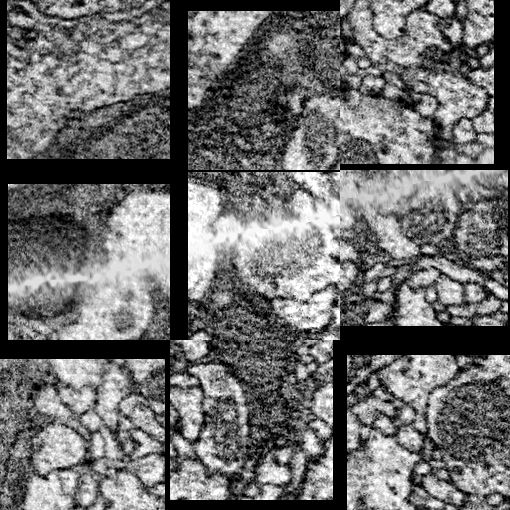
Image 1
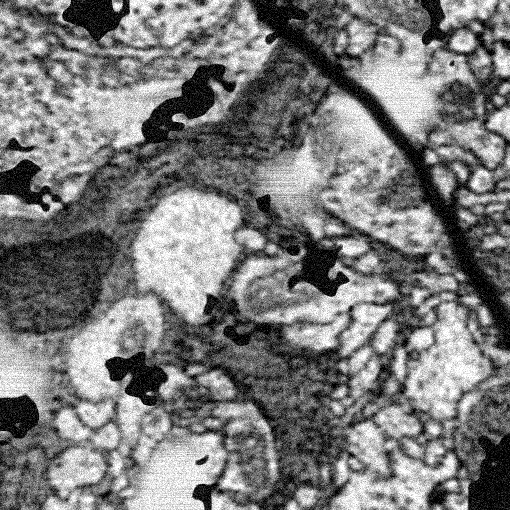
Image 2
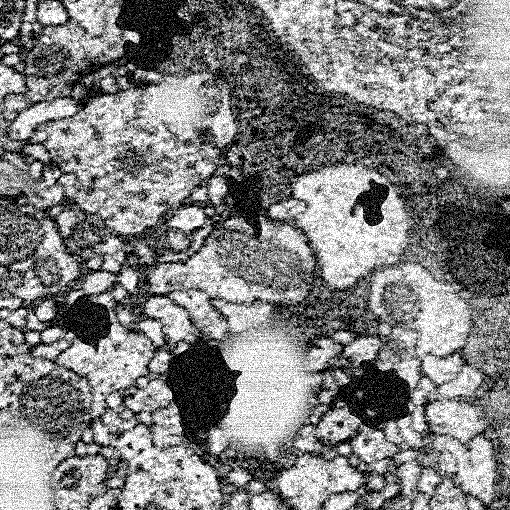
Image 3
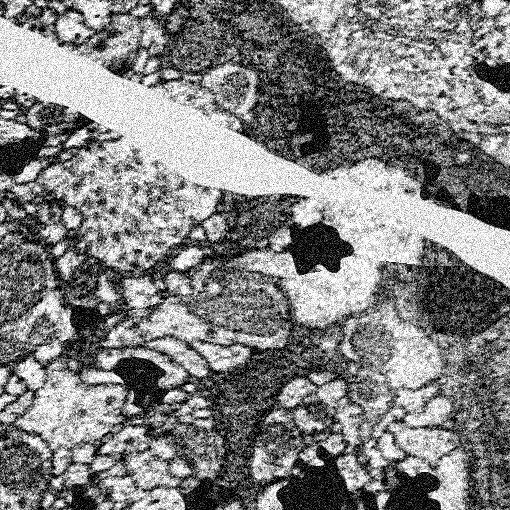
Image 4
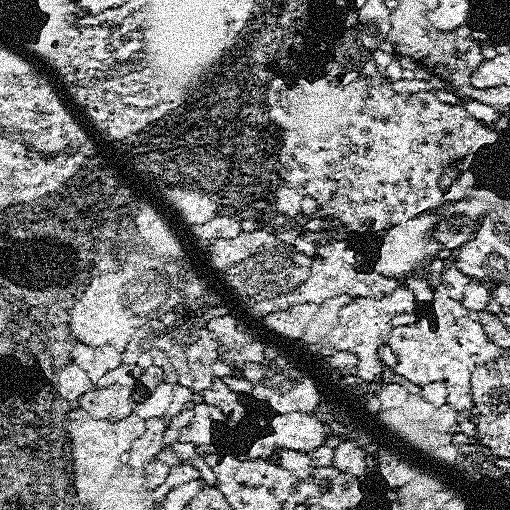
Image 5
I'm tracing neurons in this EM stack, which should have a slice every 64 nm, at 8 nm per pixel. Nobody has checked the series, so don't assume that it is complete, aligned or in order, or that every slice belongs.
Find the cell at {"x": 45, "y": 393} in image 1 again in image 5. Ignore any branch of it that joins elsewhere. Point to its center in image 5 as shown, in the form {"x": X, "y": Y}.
{"x": 73, "y": 384}

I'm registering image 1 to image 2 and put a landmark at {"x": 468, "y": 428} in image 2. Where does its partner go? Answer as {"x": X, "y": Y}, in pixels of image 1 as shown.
{"x": 442, "y": 414}

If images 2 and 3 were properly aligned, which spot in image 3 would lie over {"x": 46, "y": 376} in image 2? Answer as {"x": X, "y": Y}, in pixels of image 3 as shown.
{"x": 489, "y": 339}

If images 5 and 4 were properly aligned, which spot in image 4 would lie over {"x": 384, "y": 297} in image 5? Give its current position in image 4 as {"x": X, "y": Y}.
{"x": 124, "y": 352}

